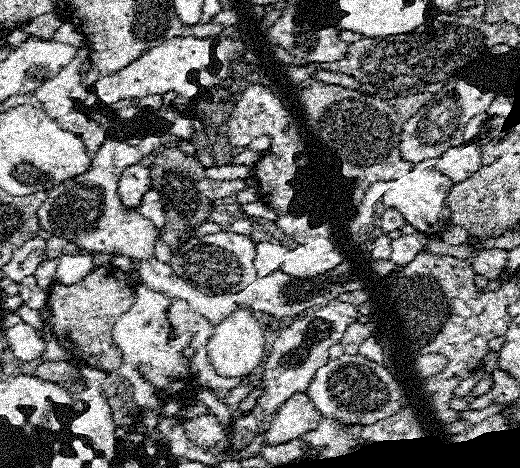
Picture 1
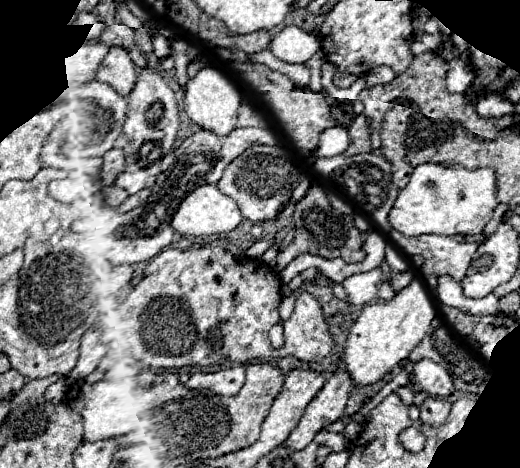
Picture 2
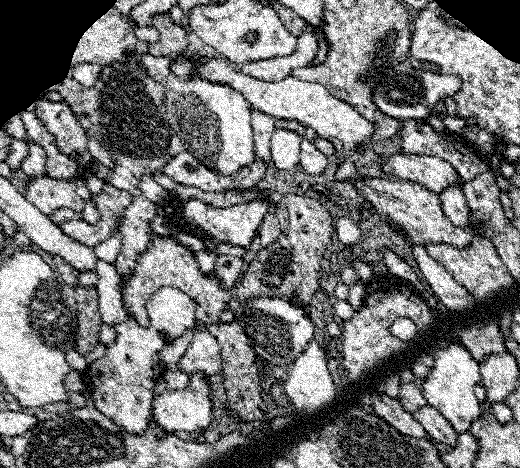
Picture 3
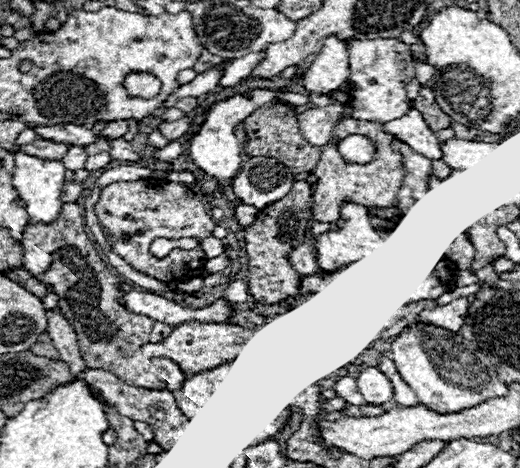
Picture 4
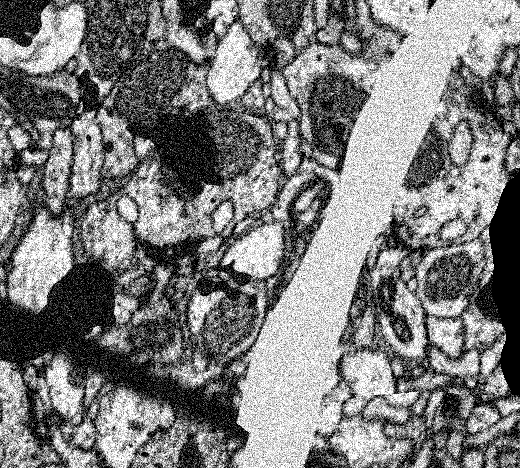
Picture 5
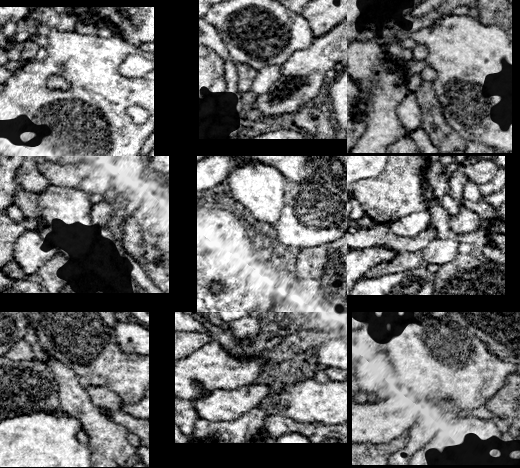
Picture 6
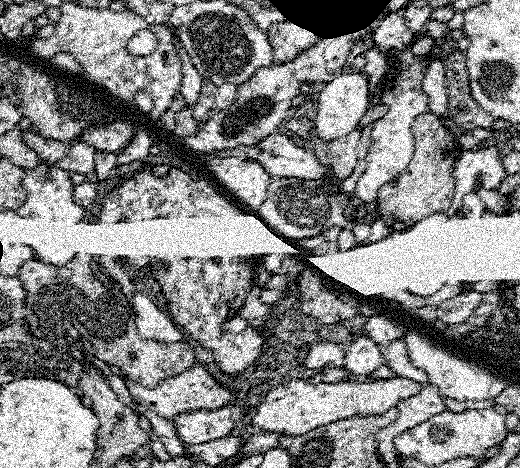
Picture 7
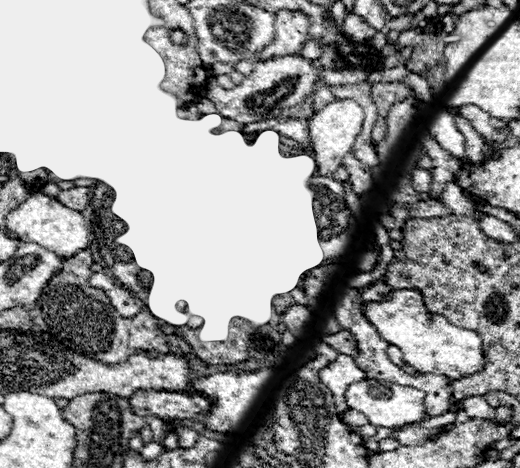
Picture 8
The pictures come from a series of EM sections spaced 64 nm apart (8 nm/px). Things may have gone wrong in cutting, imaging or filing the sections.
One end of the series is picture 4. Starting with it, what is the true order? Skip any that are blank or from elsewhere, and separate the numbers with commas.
4, 3, 6, 7, 1, 2, 5, 8

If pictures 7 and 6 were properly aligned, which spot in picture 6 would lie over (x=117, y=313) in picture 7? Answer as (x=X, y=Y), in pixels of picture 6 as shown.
(x=95, y=338)

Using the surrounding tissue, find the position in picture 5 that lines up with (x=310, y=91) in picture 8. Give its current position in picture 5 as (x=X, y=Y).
(x=396, y=349)

